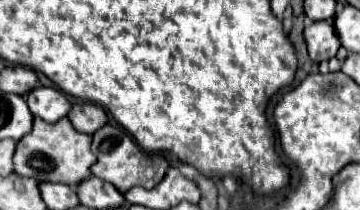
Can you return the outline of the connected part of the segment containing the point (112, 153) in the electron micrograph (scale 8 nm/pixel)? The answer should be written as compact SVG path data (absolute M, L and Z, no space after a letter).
M103 125L99 131L95 131L91 149L97 155L97 163L91 167L91 173L103 181L113 183L121 193L129 191L135 185L141 185L145 189L153 189L165 177L165 173L169 169L163 155L145 153L143 149L139 149L123 127Z

